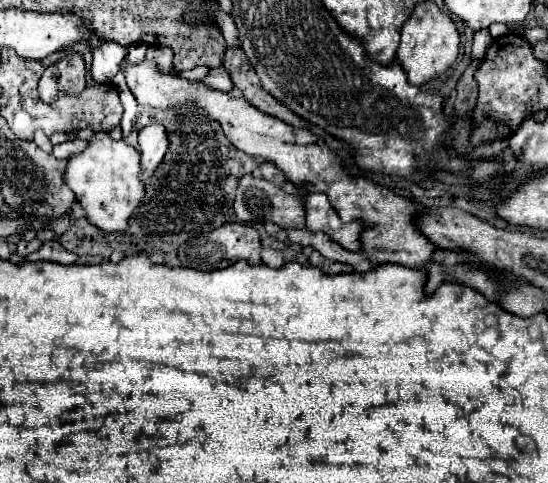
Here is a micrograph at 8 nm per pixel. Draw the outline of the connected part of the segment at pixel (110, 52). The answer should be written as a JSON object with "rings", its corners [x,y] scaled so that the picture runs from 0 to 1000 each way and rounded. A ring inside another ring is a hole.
{"rings":[[[192,83],[177,99],[170,99],[170,133],[166,133],[170,166],[203,170],[217,145],[217,133],[224,128],[228,112],[232,112],[232,99],[206,83]]]}

